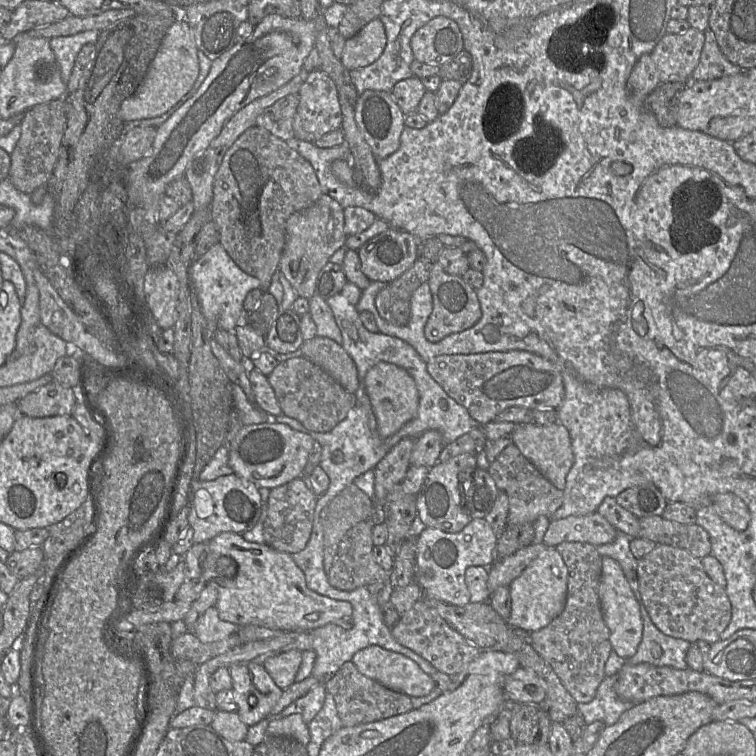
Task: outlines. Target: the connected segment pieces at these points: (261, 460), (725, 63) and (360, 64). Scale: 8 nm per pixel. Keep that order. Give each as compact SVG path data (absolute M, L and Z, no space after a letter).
M261 423L242 426L229 443L228 464L239 477L255 484L257 488L273 489L301 477L313 448L314 439L282 423Z
M707 29L704 34L705 41L700 60L691 79L693 81L707 81L741 72L742 69L732 64L721 52L713 32Z
M376 18L355 36L346 39L340 61L348 71L364 68L382 55L386 42L384 25Z

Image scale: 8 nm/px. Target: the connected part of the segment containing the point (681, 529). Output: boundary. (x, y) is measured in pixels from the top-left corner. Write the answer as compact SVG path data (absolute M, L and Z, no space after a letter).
M661 515L642 517L639 522L639 538L686 550L699 559L711 554L709 534L696 523L682 524L666 520Z

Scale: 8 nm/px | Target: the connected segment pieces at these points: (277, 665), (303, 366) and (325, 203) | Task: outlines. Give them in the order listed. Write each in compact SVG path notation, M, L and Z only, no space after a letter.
M289 650L268 658L264 667L276 685L282 690L287 689L295 682L296 674L302 662L300 650Z
M304 356L281 361L267 376L282 414L298 420L314 432L329 432L356 405L354 393L346 391L322 368Z
M327 194L310 207L293 213L286 221L286 240L278 269L283 273L299 297L310 299L315 294L320 270L330 257L344 247L344 209Z

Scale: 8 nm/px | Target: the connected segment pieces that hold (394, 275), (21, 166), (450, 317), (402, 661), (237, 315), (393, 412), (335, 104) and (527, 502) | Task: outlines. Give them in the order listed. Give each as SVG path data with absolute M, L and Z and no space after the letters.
M390 227L357 251L362 272L370 281L394 281L417 260L418 242L412 234Z
M64 99L50 100L30 108L24 113L20 123L21 135L11 153L9 179L13 185L21 192L31 194L40 186L46 186L52 176L55 164L58 159L60 145L66 129L66 103Z
M438 260L433 263L430 278L427 281L433 300L433 309L424 328L425 338L430 342L439 342L446 336L462 332L474 326L481 318L482 311L474 290L461 276L446 273Z
M378 645L357 651L351 661L366 677L409 697L426 696L436 686L432 677L413 660Z
M220 243L213 245L190 265L189 276L213 337L216 329L234 333L238 320L247 319L249 314L243 307L246 295L251 290L261 289L260 280L243 272Z
M379 362L368 370L364 382L381 438L392 436L416 416L419 392L413 377L405 369L395 364Z
M322 70L309 72L298 91L298 97L299 104L293 119L294 138L313 143L323 135L341 128L342 111L339 93L335 83Z
M512 443L490 464L490 476L509 500L507 524L533 524L540 516L551 517L563 503L563 491L556 488Z

